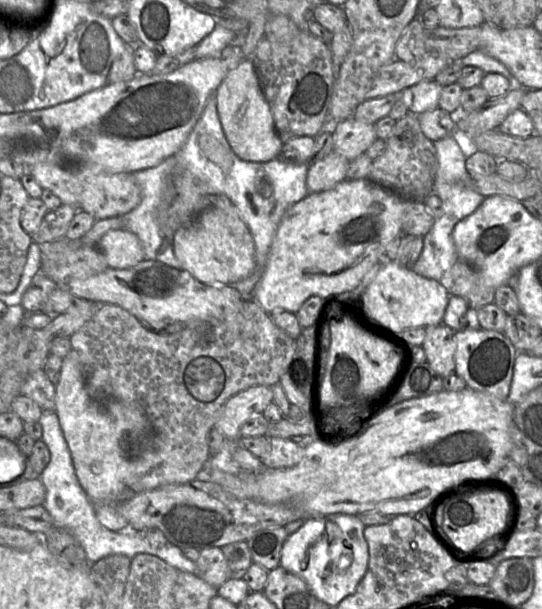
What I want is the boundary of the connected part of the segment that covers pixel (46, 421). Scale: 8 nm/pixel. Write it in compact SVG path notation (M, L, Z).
M45 410L42 412L39 423L42 427L41 440L47 445L50 452L50 461L39 475L46 489L46 496L42 506L53 518L55 527L63 528L75 537L84 549L90 563L115 554L125 555L132 559L137 554L146 553L162 559L179 571L196 574L196 562L186 558L179 547L167 543L162 548L154 548L144 538L143 531L111 531L102 526L96 518L95 505L78 481L71 453L60 427L57 414L55 411Z

